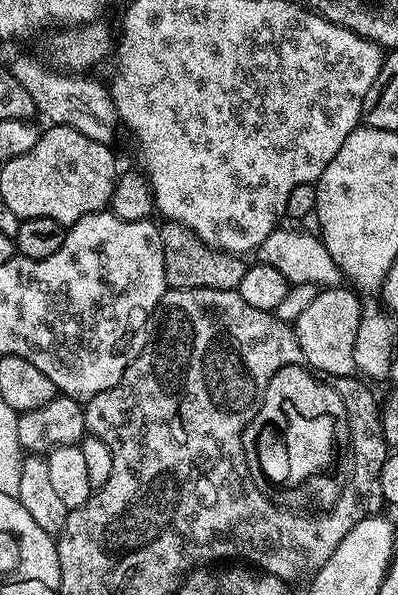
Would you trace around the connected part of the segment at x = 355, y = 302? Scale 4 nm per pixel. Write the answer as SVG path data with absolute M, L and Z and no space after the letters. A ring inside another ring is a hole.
M350 286L324 287L316 290L313 302L310 303L301 317L294 321L295 336L301 345L303 362L312 372L323 377L332 375L355 375L355 347L358 345L358 329L365 314L365 308L359 304L359 299L354 295L356 292Z

